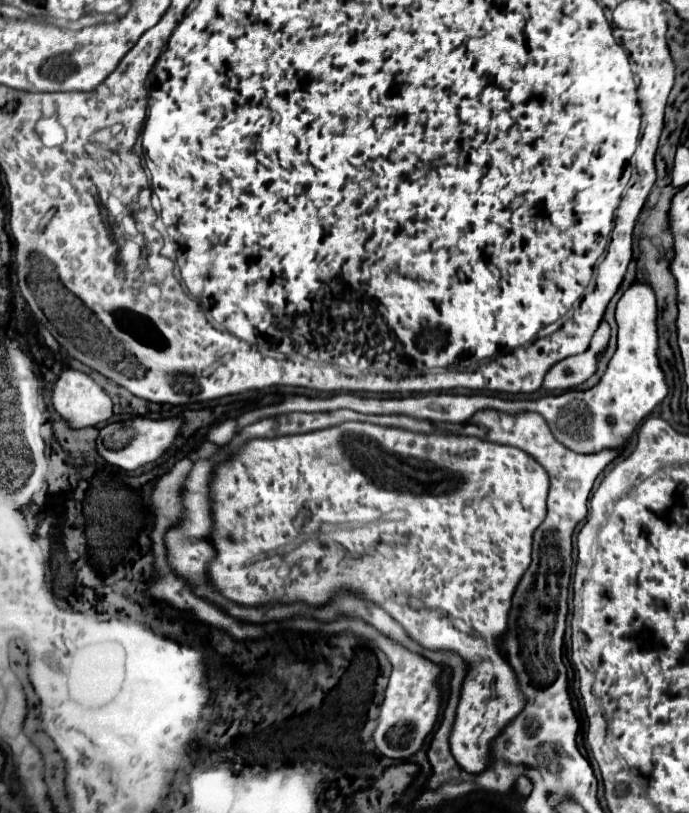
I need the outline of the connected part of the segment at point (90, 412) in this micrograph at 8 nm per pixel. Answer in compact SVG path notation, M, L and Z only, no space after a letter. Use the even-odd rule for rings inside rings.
M67 367L59 375L52 405L68 427L92 427L112 417L112 401L87 374Z

